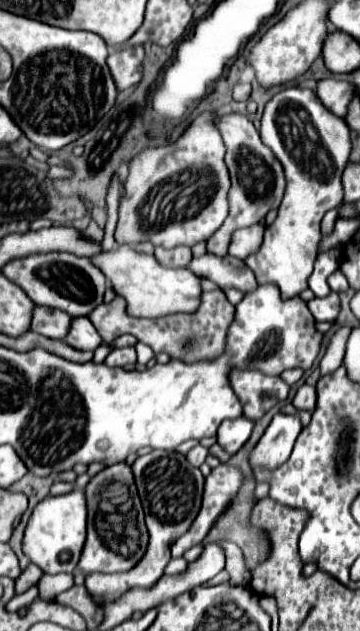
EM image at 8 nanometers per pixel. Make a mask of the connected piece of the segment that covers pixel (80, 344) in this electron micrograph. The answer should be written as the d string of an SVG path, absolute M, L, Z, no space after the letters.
M76 317L72 321L66 343L80 351L94 351L96 347L102 345L102 337L96 333L96 329L88 317Z

